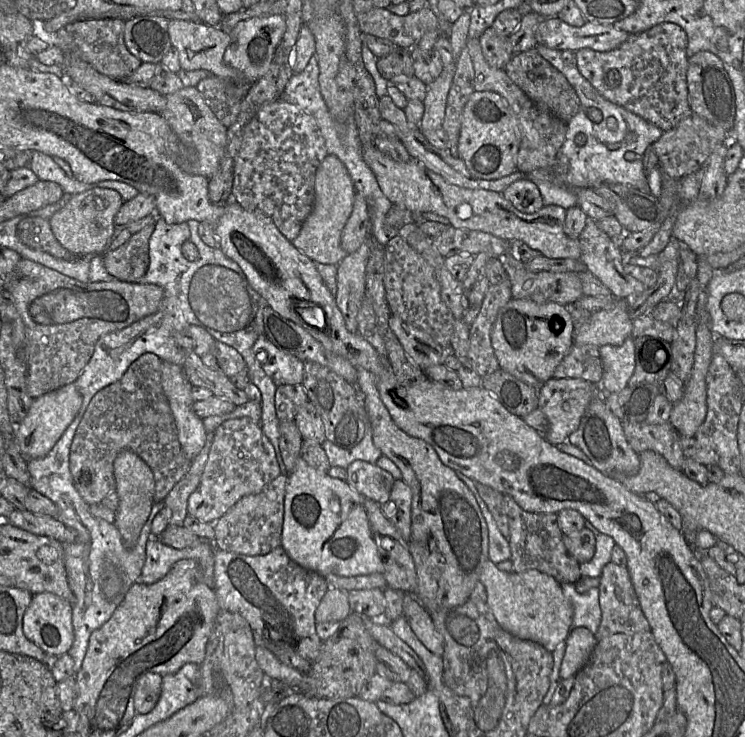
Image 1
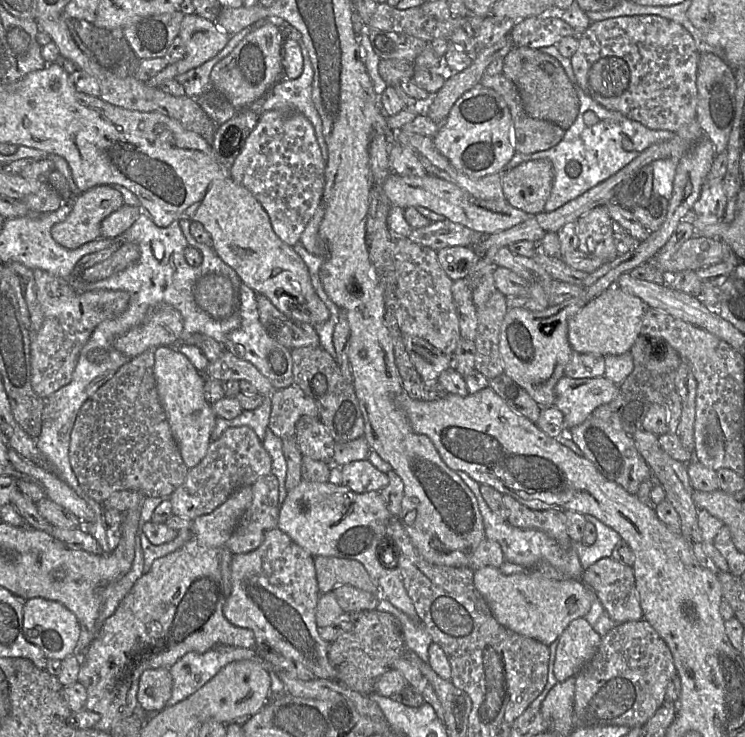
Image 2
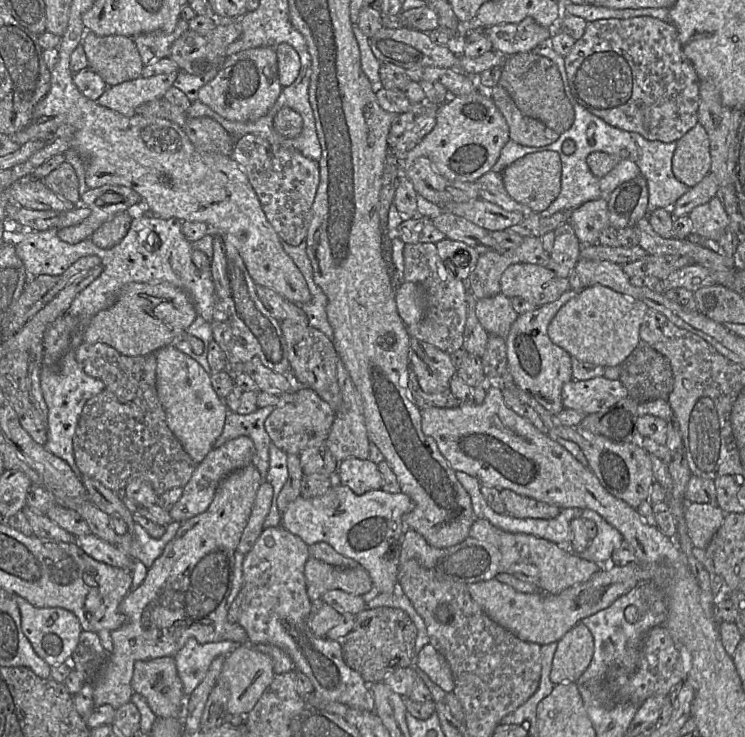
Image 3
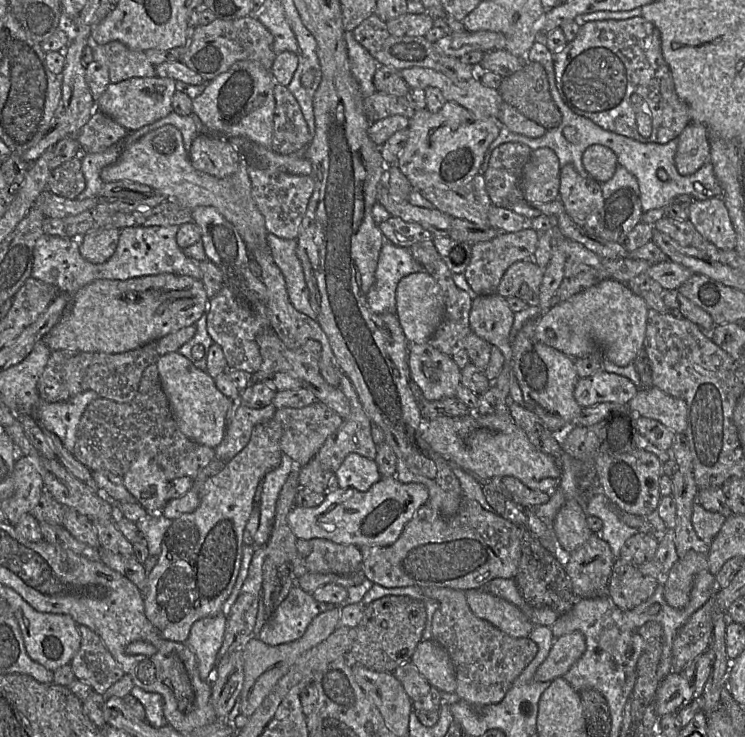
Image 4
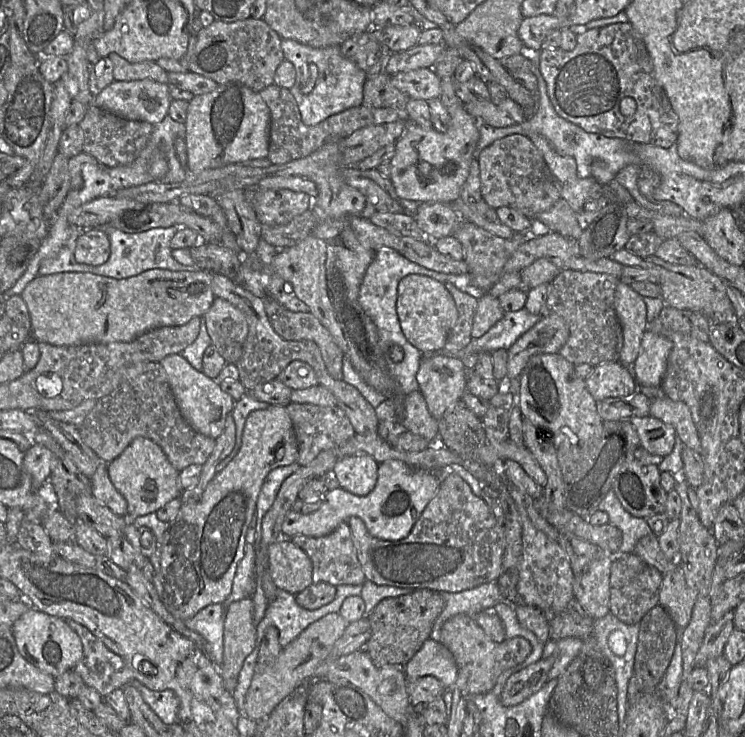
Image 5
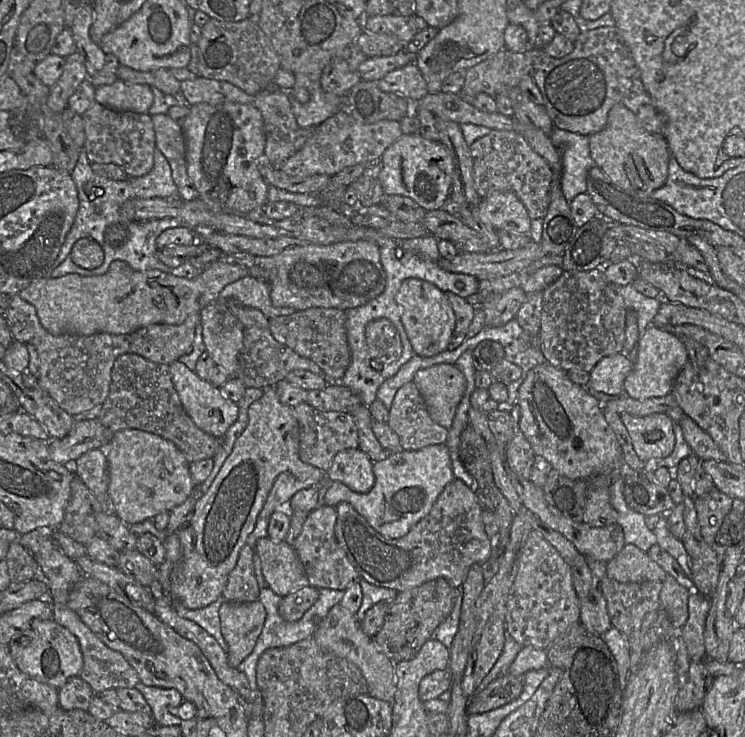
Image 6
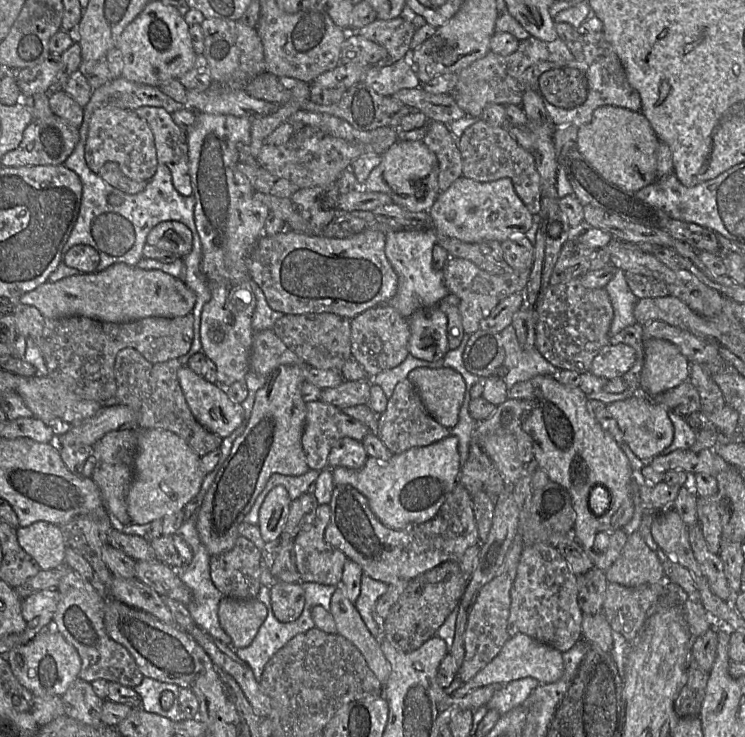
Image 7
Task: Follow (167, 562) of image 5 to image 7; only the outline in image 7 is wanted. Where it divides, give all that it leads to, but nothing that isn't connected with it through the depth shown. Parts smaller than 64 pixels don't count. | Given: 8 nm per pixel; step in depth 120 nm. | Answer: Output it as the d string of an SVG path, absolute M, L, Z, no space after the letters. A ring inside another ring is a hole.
M299 364L281 365L277 369L275 369L271 373L271 375L269 375L266 378L266 383L264 384L264 386L255 393L255 400L253 403L253 407L251 409L251 414L248 419L247 426L245 430L243 431L243 433L239 435L233 442L232 449L228 458L220 467L219 472L213 484L211 485L210 489L206 493L203 499L202 505L198 511L196 528L197 528L201 542L204 544L204 546L206 547L211 557L228 552L234 547L237 538L240 536L239 525L242 522L244 522L246 515L250 512L257 497L262 492L267 481L273 474L278 473L278 474L287 475L287 476L301 476L310 470L310 467L308 466L306 462L305 455L303 453L302 446L301 446L301 437L302 437L303 428L305 425L306 412L307 412L306 402L303 400L302 394L301 394L301 387L302 387L302 384L305 382L305 371L307 368L310 368L310 367L307 367L305 365L299 365Z

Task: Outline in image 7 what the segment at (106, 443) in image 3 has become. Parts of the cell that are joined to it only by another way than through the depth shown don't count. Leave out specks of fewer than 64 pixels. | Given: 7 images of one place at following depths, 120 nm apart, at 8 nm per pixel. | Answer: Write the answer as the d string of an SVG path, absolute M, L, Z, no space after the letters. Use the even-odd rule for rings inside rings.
M125 348L120 350L115 358L114 377L116 393L114 397L102 402L102 407L122 404L131 408L137 417L139 428L163 429L181 437L187 445L200 457L218 449L222 438L201 426L192 415L177 379L177 370L181 367L178 359L171 359L163 363L152 364L147 361L137 350Z

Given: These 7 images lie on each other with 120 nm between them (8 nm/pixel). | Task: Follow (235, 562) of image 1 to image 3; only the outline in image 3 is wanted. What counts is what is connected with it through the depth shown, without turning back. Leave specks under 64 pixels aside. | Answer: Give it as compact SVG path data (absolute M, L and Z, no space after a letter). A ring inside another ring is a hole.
M283 526L265 528L243 562L243 601L238 623L246 630L252 646L273 644L282 649L314 686L314 694L327 701L375 712L374 697L362 676L343 659L341 641L317 637L310 628L312 601L305 581L309 546Z

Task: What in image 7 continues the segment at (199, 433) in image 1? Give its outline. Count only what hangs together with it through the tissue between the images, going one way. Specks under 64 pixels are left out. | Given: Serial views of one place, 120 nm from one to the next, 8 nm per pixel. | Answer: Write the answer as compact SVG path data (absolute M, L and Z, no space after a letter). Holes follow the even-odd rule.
M187 366L177 370L177 379L192 415L205 429L224 439L241 425L244 409L229 398L222 386L208 382Z

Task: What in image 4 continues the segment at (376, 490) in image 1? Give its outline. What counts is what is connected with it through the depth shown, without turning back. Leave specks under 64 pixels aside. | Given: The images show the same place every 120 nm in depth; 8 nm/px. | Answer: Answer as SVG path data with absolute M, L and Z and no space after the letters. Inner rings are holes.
M349 454L334 473L339 488L367 492L382 476L376 462L360 454Z

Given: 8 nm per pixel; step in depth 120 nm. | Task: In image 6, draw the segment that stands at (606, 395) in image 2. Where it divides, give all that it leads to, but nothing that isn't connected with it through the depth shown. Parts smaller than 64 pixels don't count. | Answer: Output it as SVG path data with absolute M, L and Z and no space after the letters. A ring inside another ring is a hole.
M625 353L602 358L589 372L589 390L610 396L624 394L624 381L632 370L633 364Z

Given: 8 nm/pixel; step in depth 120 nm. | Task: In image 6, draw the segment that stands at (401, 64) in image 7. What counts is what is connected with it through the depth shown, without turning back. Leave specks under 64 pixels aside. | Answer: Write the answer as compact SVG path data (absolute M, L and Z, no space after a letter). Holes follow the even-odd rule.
M415 62L389 72L376 84L383 92L402 95L413 104L429 93L426 80Z

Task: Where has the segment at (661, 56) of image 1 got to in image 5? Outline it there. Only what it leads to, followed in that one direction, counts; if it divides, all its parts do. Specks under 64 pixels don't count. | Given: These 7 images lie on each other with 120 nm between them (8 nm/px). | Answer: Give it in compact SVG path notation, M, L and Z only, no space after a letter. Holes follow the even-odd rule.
M629 22L616 23L616 24L611 24L611 25L604 26L604 27L585 30L585 31L578 31L576 41L577 41L576 46L571 51L564 51L560 48L558 49L542 48L537 53L538 59L539 59L539 69L546 82L547 94L556 113L560 117L566 119L567 121L573 124L576 124L577 126L582 128L584 131L589 132L589 133L602 134L610 138L627 139L635 143L652 144L652 145L663 147L663 148L669 148L674 143L676 143L677 138L678 138L678 125L679 125L678 115L673 110L672 105L670 103L670 100L665 90L656 81L654 77L653 62L650 57L650 54L642 38L635 31L632 25ZM626 97L631 97L636 103L635 112L629 116L622 114L620 111L620 102L623 98L626 98Z

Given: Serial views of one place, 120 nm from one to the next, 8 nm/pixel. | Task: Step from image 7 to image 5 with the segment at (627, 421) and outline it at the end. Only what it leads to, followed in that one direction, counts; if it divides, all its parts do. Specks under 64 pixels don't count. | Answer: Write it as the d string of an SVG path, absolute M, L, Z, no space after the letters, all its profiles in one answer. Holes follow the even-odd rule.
M632 417L630 422L636 429L641 445L651 454L665 457L676 442L676 431L663 421L652 417Z

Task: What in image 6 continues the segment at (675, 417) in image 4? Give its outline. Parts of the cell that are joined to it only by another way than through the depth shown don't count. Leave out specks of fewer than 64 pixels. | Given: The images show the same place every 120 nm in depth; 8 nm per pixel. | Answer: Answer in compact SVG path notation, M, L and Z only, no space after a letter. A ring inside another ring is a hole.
M683 414L680 419L675 422L681 427L684 438L693 454L697 455L702 461L715 460L726 462L726 457L719 447L692 418Z

